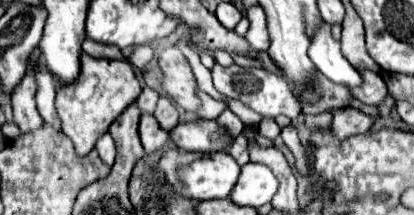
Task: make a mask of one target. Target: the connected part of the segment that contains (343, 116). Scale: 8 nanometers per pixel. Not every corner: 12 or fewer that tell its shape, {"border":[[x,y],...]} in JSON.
{"border":[[357,108],[333,114],[337,140],[369,132],[373,120]]}

